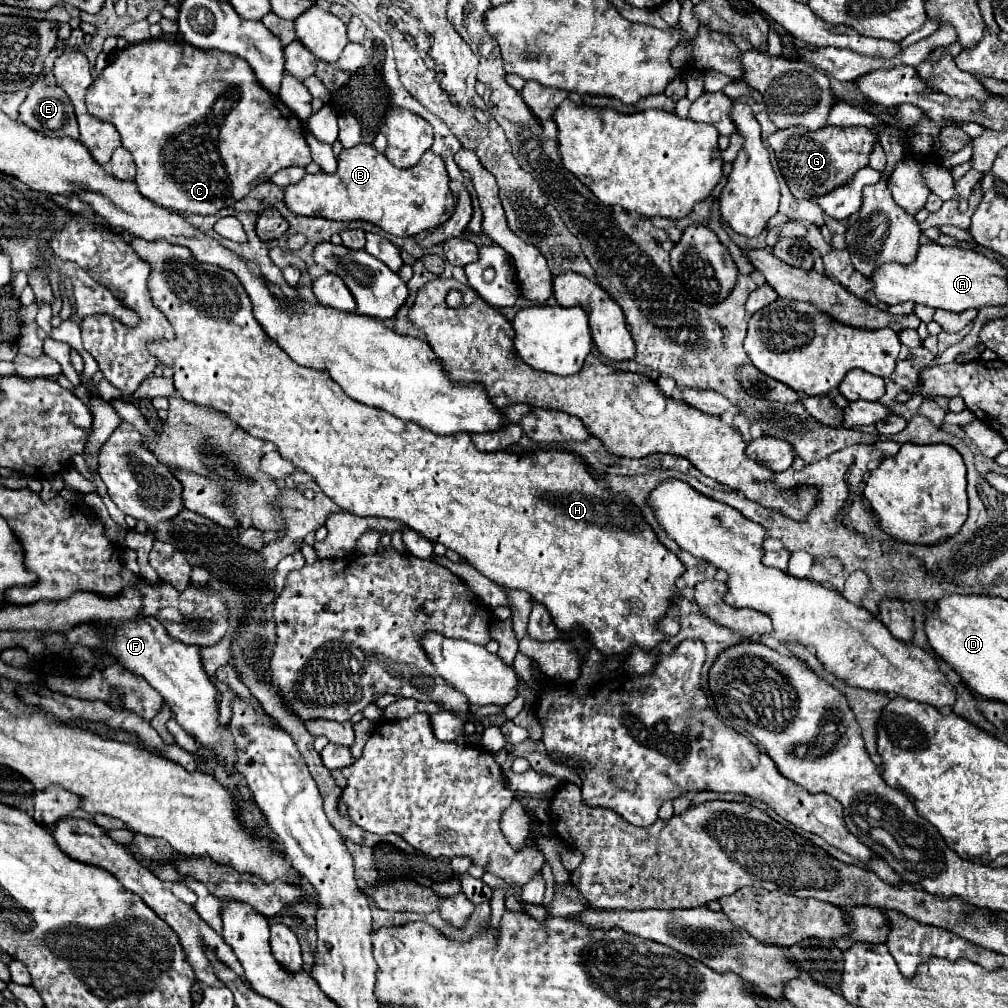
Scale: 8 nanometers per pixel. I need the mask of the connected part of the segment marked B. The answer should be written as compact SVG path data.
M357 145L351 149L343 149L337 157L337 171L333 175L329 173L315 173L315 175L305 175L299 183L293 183L285 187L285 205L289 211L295 215L305 215L305 217L325 217L331 221L367 221L377 227L381 227L385 233L399 235L399 237L413 237L421 231L435 229L447 217L451 215L455 207L453 193L449 191L449 175L445 169L445 163L439 155L433 151L425 151L423 157L419 159L417 165L409 169L397 169L387 161L387 157L371 145Z

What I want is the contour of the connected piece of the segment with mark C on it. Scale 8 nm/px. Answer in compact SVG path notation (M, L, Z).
M163 39L127 45L87 89L87 109L117 127L123 147L135 159L139 191L153 203L185 215L215 215L279 169L311 163L301 119L279 97L261 89L247 61L233 53L201 51Z

